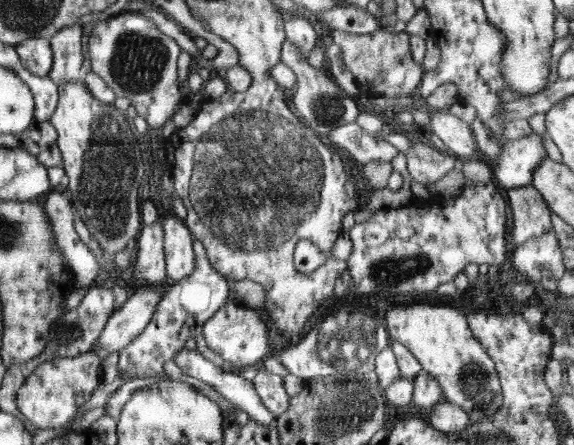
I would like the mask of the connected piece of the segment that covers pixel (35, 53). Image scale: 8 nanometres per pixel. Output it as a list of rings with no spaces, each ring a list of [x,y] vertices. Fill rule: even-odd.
[[[40,38],[24,40],[16,44],[21,63],[36,76],[46,76],[54,66],[54,50],[51,42]]]

